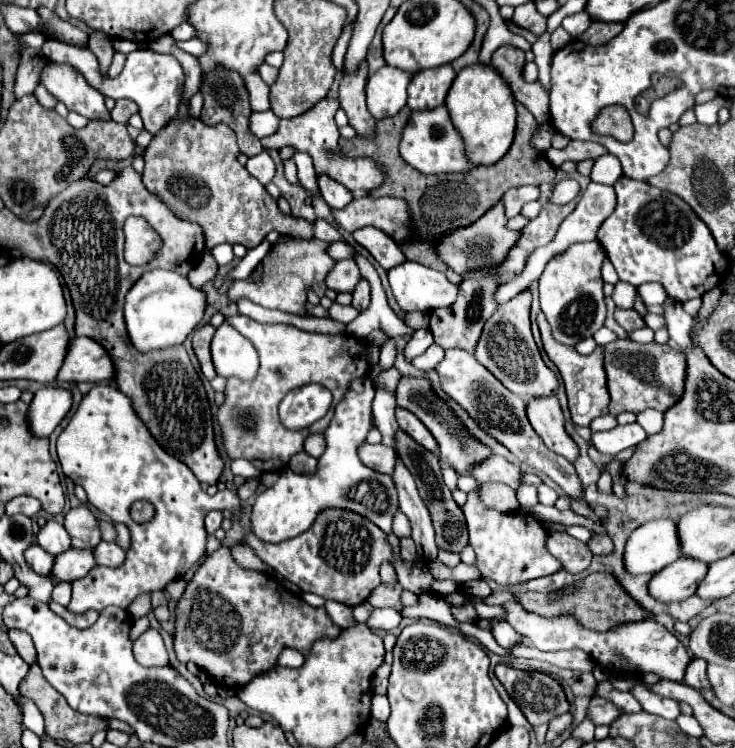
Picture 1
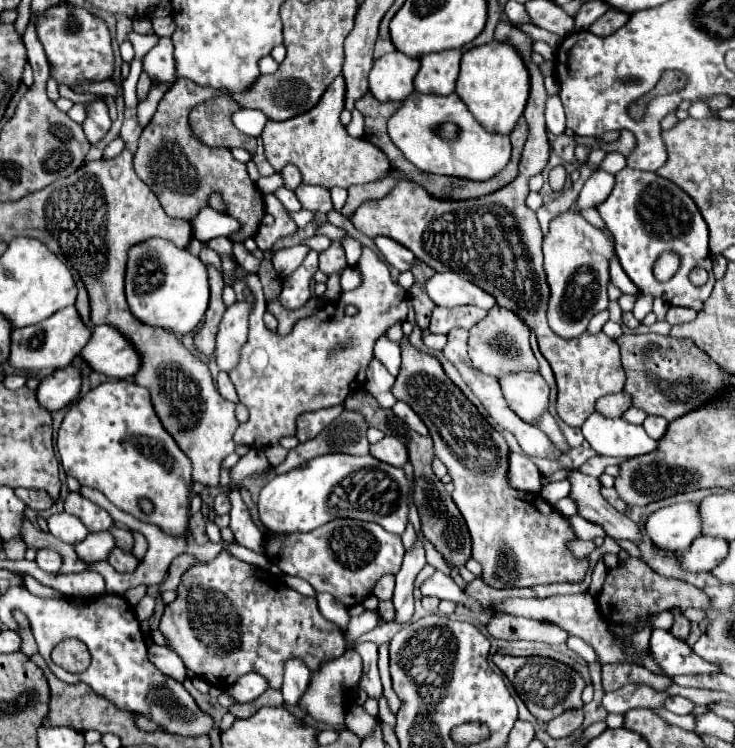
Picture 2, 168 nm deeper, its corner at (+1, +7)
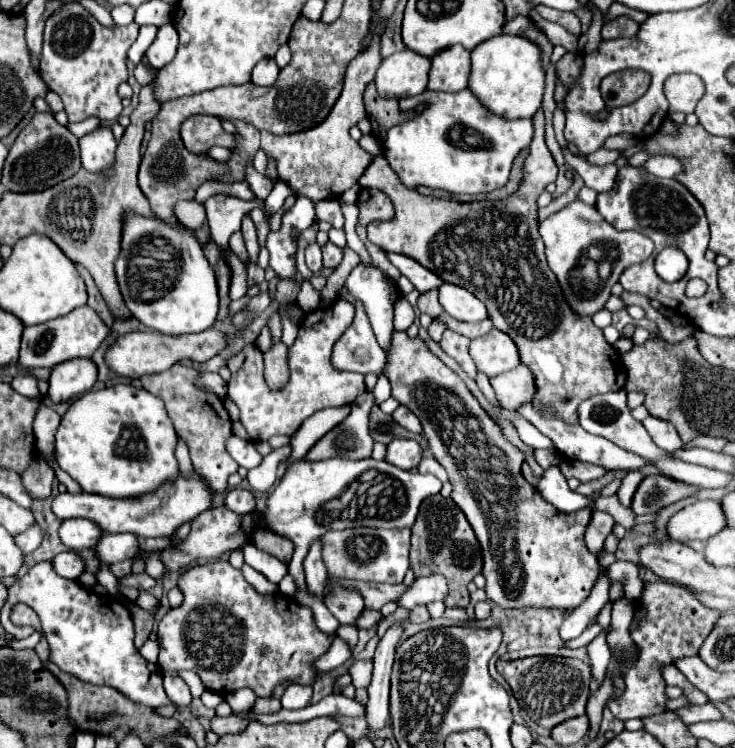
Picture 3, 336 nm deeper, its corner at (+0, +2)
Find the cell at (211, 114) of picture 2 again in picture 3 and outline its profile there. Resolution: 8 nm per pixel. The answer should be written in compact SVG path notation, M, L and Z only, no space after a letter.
M190 116L180 126L180 138L188 152L206 154L212 146L232 148L234 136L222 128L216 116Z

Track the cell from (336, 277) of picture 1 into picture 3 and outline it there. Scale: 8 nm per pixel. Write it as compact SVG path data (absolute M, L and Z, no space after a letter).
M326 242L322 246L322 256L324 256L324 266L336 268L342 262L342 248L334 246L332 242Z

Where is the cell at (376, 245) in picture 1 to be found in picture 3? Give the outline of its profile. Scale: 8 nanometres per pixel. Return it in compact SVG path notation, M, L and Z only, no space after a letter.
M388 254L388 258L390 258L390 262L414 284L414 288L416 288L418 292L422 292L422 294L444 284L436 274L432 274L430 270L426 270L424 266L420 266L416 260L412 260L412 258L408 258L408 256Z

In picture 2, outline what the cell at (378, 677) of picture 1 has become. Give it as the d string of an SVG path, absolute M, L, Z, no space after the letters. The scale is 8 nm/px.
M382 695L378 701L380 719L387 723L392 728L392 730L394 730L396 724L396 717L390 711L386 698Z

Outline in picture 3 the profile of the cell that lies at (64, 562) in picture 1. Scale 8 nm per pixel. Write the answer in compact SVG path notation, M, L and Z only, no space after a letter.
M104 534L94 548L96 556L108 564L116 564L122 560L132 560L138 556L138 538L134 534Z

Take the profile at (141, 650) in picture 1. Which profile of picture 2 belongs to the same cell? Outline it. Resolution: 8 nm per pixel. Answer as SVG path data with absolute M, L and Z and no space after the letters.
M151 637L147 639L147 657L149 657L149 661L151 661L159 671L163 671L165 675L175 677L177 681L183 681L183 679L185 679L185 675L187 675L187 673L185 673L185 665L183 665L183 661L177 657L177 653L171 651L171 649L167 649L167 647L155 645Z

